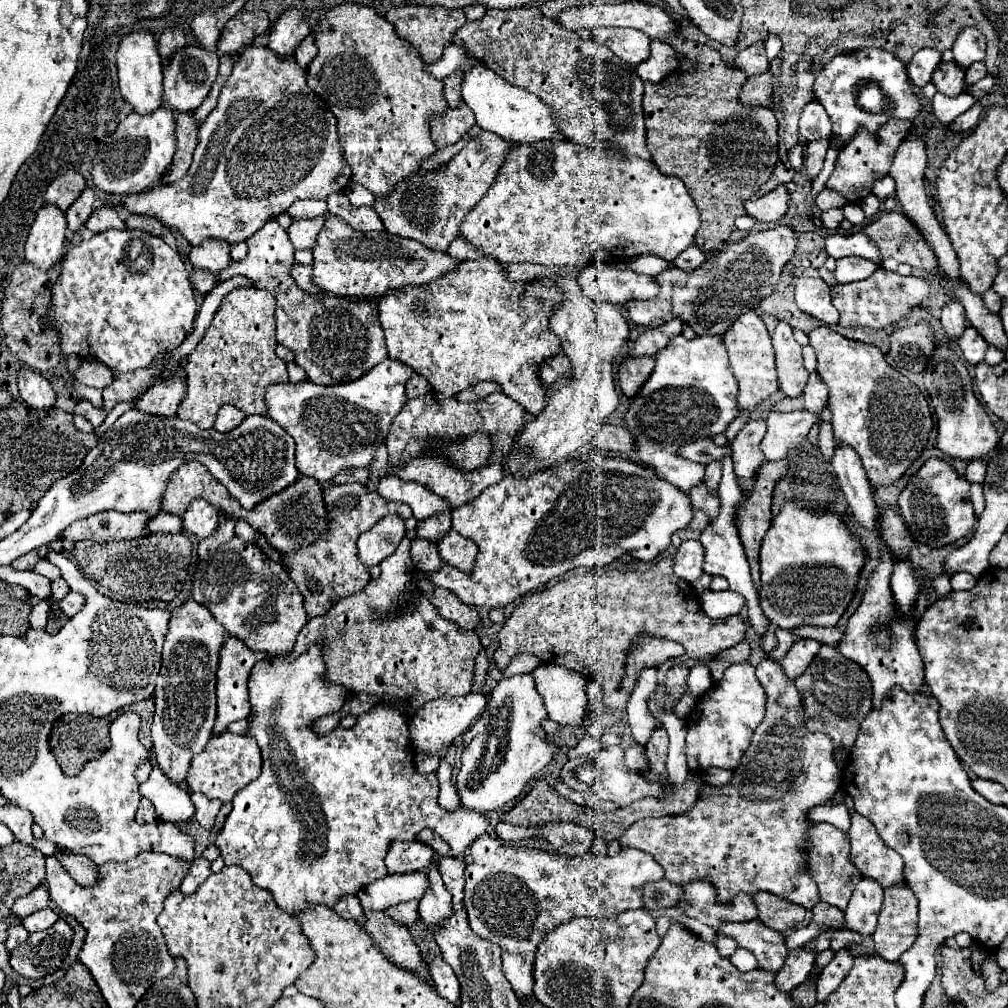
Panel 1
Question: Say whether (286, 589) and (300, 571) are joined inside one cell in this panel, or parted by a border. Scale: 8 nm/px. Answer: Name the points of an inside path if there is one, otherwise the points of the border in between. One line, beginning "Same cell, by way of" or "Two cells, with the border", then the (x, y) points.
Two cells, with the border (282, 563), (288, 568), (291, 579), (297, 584), (299, 591), (303, 594), (305, 598), (305, 611), (307, 611), (310, 617)

